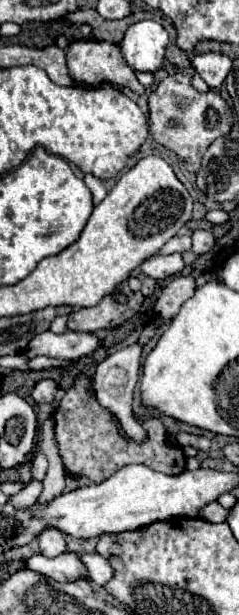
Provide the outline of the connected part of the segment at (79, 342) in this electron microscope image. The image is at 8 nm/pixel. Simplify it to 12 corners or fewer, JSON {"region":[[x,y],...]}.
{"region":[[87,332],[37,334],[27,358],[77,360],[99,346]]}

